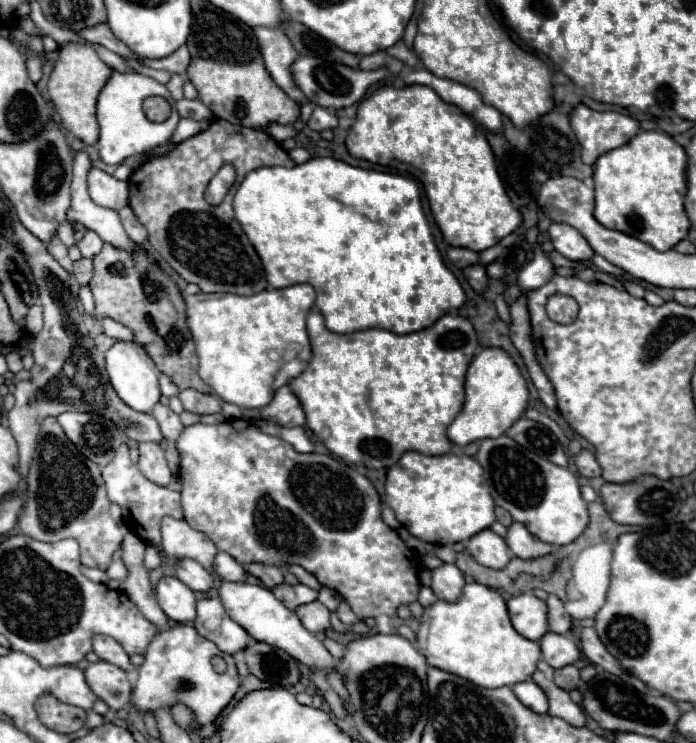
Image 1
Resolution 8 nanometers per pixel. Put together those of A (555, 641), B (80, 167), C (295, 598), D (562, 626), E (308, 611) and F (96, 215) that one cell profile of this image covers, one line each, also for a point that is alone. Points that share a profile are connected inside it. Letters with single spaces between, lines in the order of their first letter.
A
B F
C
D
E

